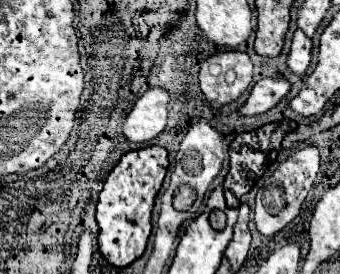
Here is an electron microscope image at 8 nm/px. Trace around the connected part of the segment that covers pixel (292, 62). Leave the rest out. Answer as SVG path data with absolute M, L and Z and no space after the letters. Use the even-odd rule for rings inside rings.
M297 30L293 36L293 44L291 44L291 52L287 58L287 66L295 72L295 74L303 74L307 70L307 66L311 64L311 50L313 50L313 42L311 38L307 38L307 34L303 30Z

